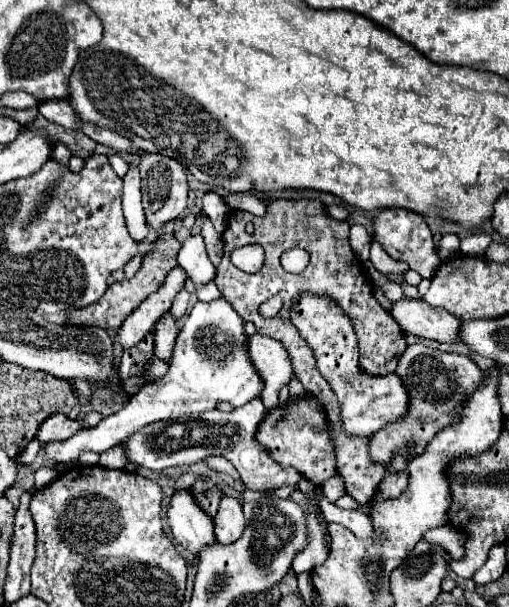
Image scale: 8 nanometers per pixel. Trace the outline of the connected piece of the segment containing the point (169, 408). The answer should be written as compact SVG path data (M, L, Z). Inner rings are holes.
M225 297L209 303L195 303L191 313L183 321L167 375L145 383L125 407L121 407L115 415L105 417L97 427L83 429L65 441L45 443L39 451L41 459L53 463L75 463L81 453L103 453L115 443L125 441L127 435L133 435L133 431L139 431L147 423L215 409L219 401L227 401L233 407L247 403L261 393L263 381L245 355L245 339L243 319L237 315L237 311L233 311L233 305L225 301ZM213 351L217 351L217 355Z

